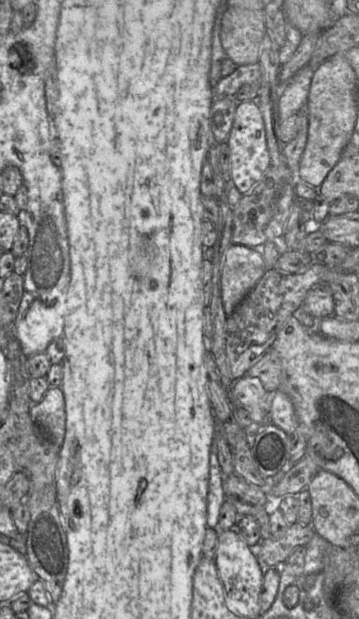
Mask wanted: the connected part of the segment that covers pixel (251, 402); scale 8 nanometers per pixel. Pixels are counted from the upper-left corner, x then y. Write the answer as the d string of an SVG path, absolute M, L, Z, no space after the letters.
M244 375L235 380L230 393L249 412L253 421L259 424L269 421L271 394L264 389L258 378Z

